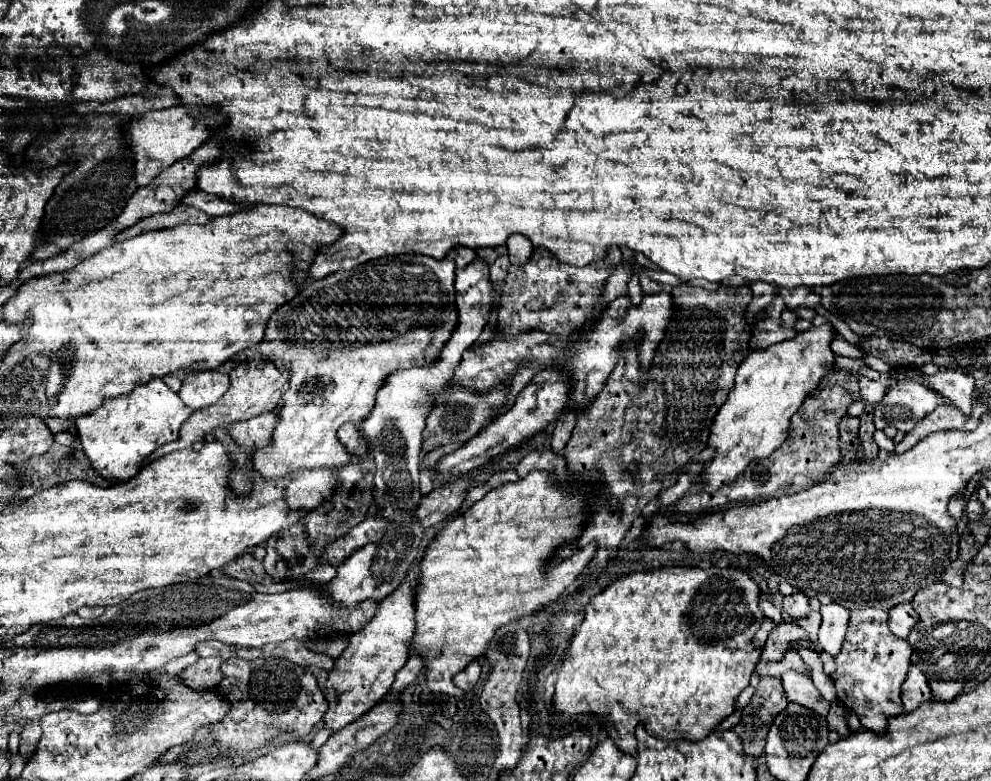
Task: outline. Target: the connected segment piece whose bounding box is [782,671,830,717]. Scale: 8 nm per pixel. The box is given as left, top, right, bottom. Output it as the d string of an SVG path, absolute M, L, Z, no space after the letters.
M786 671L782 675L782 685L784 685L784 693L786 699L790 703L798 703L804 705L812 711L816 711L818 715L826 717L830 703L820 695L820 691L814 687L810 675L800 675L796 671Z

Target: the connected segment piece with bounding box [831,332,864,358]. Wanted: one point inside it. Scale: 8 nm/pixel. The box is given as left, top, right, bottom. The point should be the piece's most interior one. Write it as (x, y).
(840, 346)

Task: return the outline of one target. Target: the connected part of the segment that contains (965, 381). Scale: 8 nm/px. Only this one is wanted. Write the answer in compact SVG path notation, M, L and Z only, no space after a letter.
M938 371L936 375L924 375L924 385L938 395L942 395L950 405L958 407L964 413L972 409L972 393L974 393L974 379L960 371Z

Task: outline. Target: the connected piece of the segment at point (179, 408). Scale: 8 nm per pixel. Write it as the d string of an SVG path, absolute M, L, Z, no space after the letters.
M150 379L146 385L136 387L136 391L128 395L104 401L96 413L76 419L76 429L92 469L102 479L116 485L132 479L142 467L146 467L148 455L152 455L158 447L176 441L180 425L190 417L190 413L192 411L162 379Z

